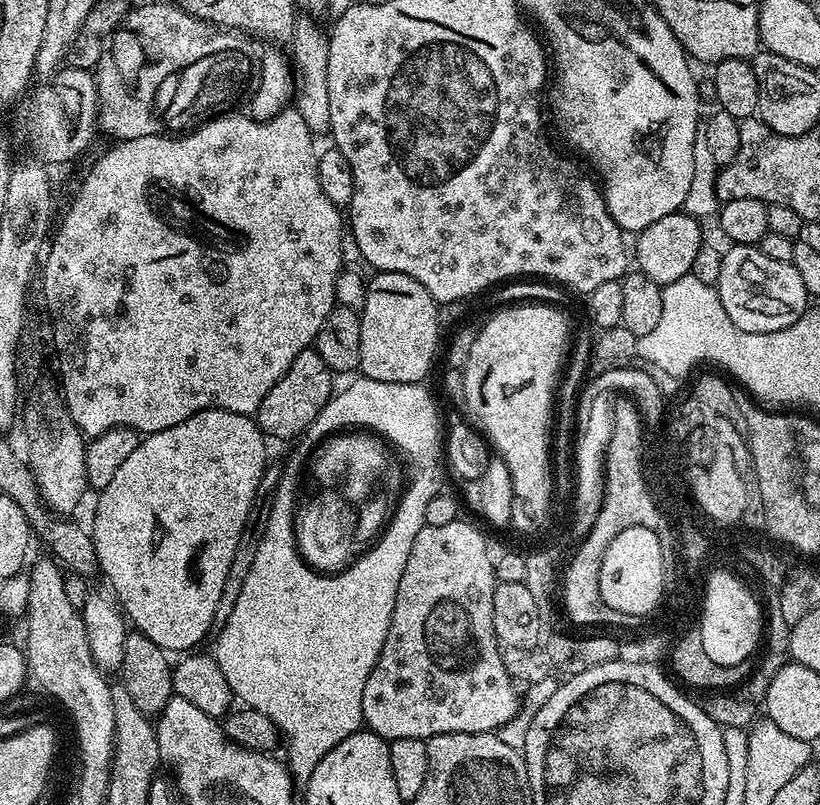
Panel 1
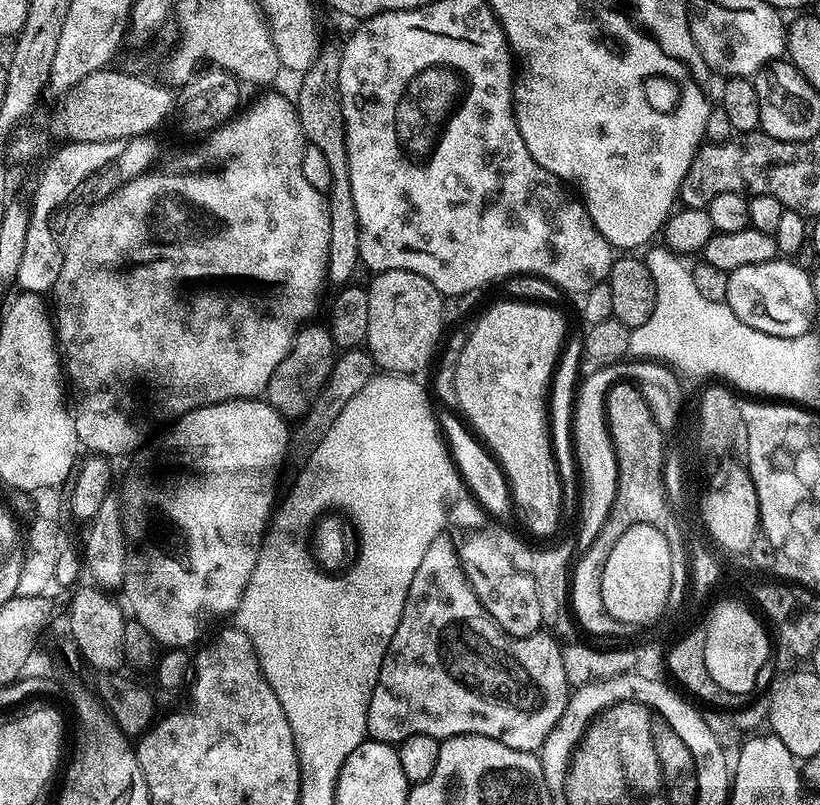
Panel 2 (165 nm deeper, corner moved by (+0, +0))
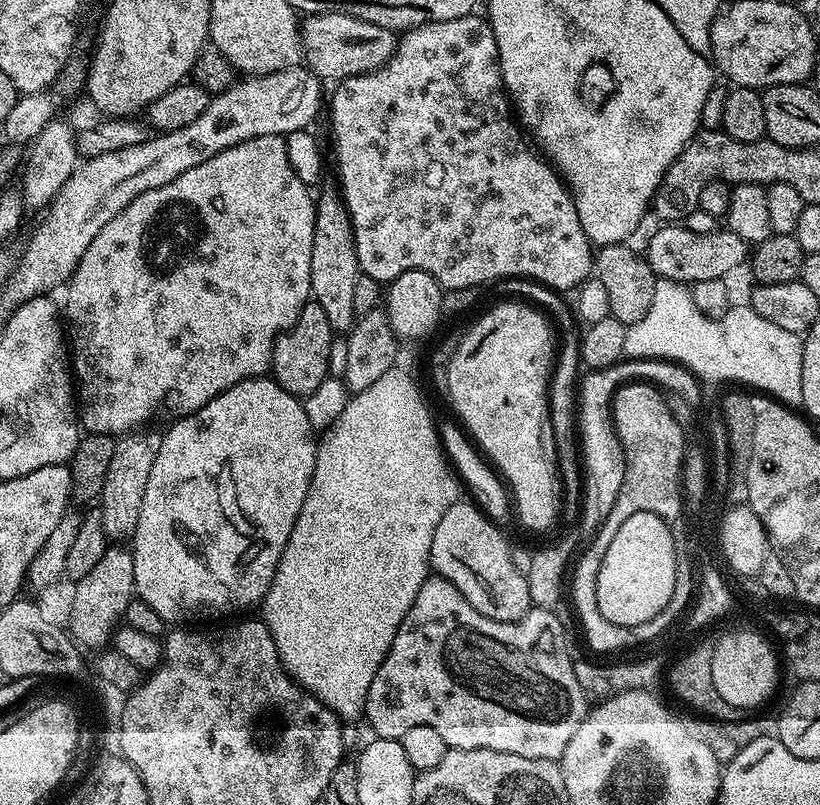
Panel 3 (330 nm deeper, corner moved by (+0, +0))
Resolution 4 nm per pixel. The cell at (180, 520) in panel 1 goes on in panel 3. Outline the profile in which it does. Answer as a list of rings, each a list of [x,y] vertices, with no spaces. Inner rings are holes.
[[[267,375],[253,376],[251,380],[243,380],[234,386],[230,386],[230,390],[226,390],[222,394],[218,394],[206,406],[202,406],[197,412],[189,412],[179,417],[180,421],[173,426],[167,433],[166,431],[160,437],[160,445],[158,446],[158,458],[154,458],[154,467],[150,470],[150,482],[146,482],[146,494],[142,494],[142,514],[138,514],[138,526],[135,534],[130,537],[130,551],[134,558],[134,582],[136,583],[135,595],[139,599],[144,600],[151,610],[154,610],[158,617],[165,622],[171,622],[173,625],[180,626],[185,622],[196,622],[192,620],[204,620],[207,616],[228,616],[231,612],[240,612],[243,608],[252,608],[263,601],[264,596],[268,592],[269,585],[272,584],[272,578],[276,573],[276,567],[280,561],[280,556],[284,553],[284,547],[288,545],[288,539],[292,533],[294,522],[298,518],[298,514],[302,510],[302,502],[306,498],[309,488],[312,486],[312,475],[314,474],[314,466],[316,465],[316,445],[317,437],[312,437],[313,421],[306,414],[301,397],[291,396],[286,390],[282,390],[282,386],[274,378]]]

